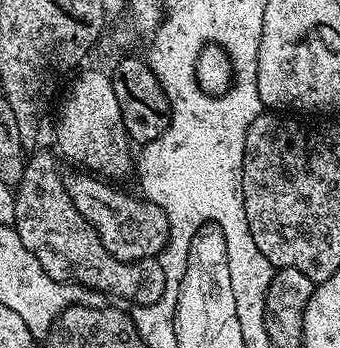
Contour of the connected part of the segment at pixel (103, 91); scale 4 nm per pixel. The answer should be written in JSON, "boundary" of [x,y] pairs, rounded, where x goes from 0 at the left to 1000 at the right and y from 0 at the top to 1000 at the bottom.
{"boundary":[[[250,201],[224,224],[179,299],[162,397],[191,451],[306,514],[362,511],[382,483],[388,491],[385,405],[365,368],[329,230],[312,204]]]}

